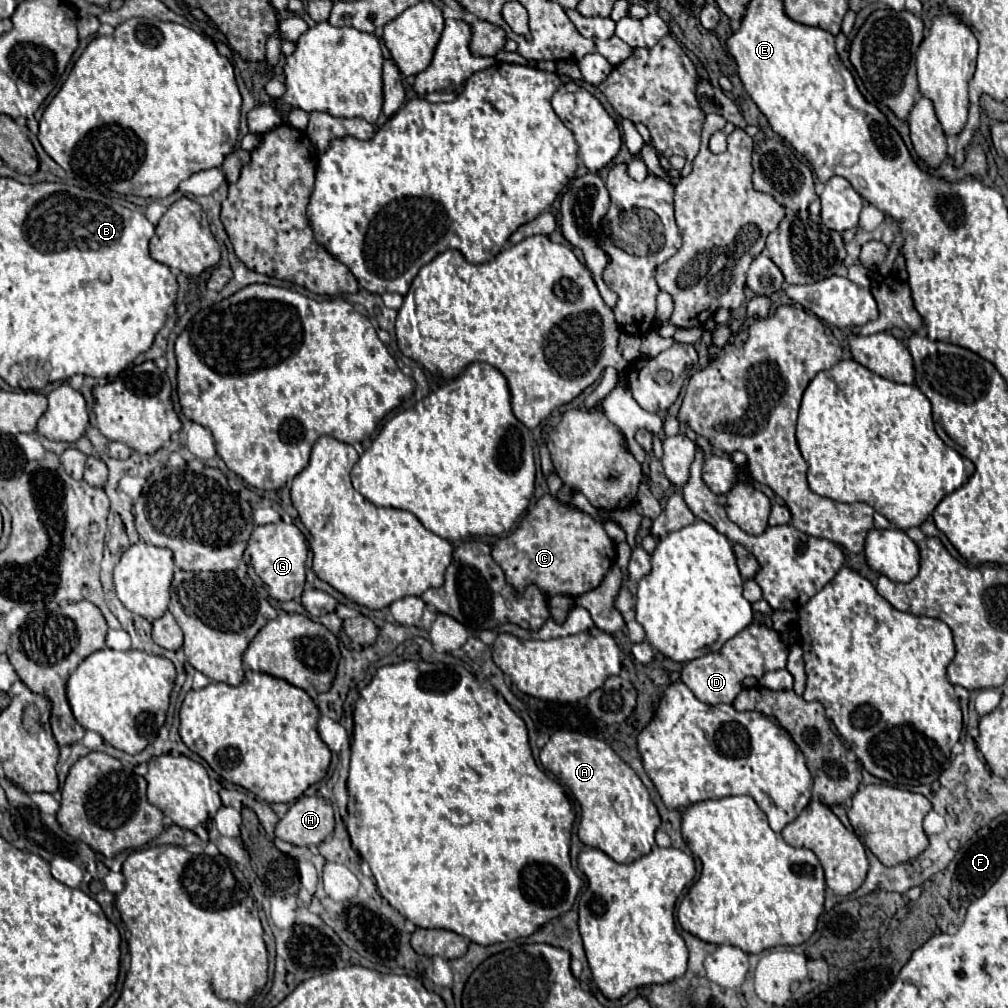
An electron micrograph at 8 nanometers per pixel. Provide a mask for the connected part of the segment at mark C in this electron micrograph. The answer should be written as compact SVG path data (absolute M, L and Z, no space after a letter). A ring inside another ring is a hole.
M566 485L558 491L556 497L546 493L526 513L526 517L522 519L522 523L518 525L518 529L514 533L498 539L492 545L492 559L502 567L504 575L506 575L506 583L510 583L510 587L514 591L522 593L528 585L536 585L546 595L546 599L550 599L554 595L578 597L578 595L584 595L584 593L596 589L602 583L604 575L614 565L614 561L616 561L616 543L606 535L604 527L598 521L594 521L588 513L580 511L572 503L574 493L576 493L576 489L566 487Z

